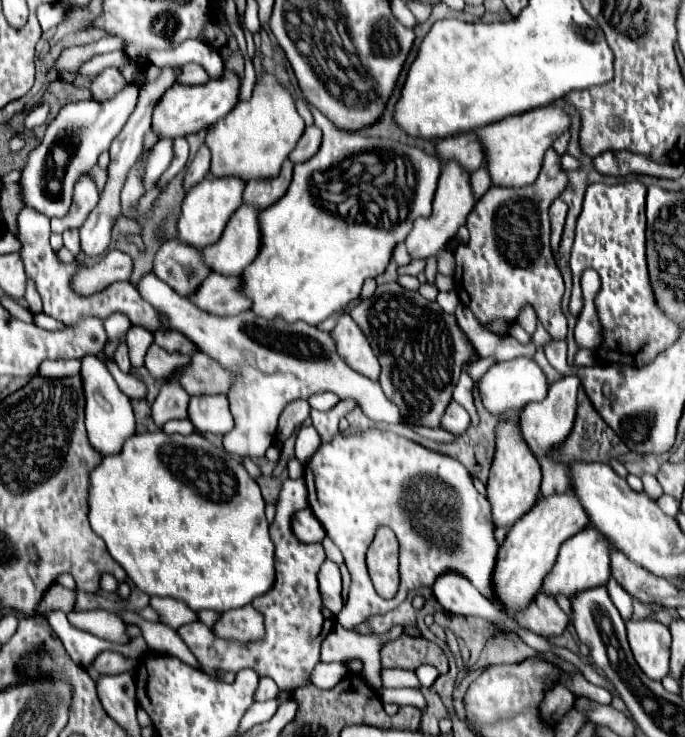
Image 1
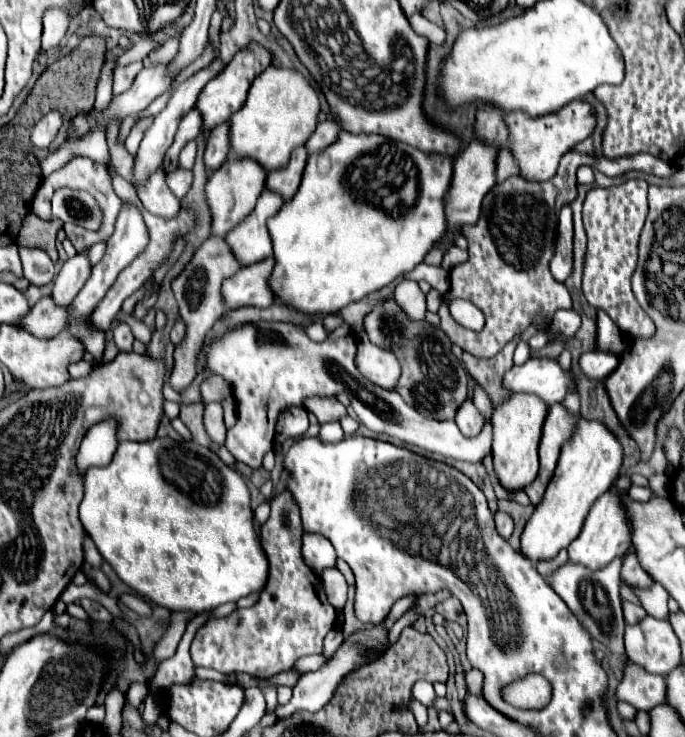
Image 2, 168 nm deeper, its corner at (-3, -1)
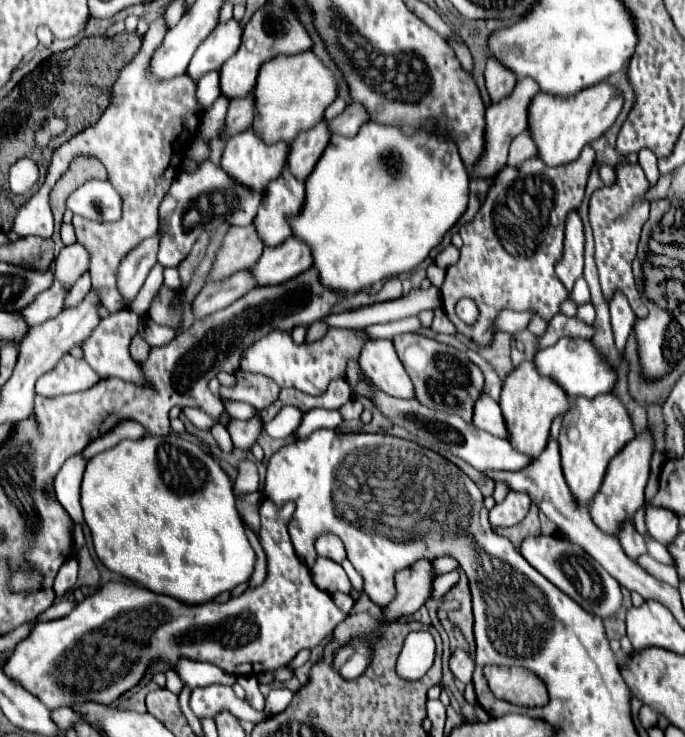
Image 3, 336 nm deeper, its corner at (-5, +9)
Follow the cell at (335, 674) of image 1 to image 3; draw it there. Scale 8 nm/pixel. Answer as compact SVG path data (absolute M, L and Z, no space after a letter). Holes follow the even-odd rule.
M277 687L277 689L273 689L273 691L267 695L265 713L267 713L267 715L275 715L275 713L283 711L283 709L289 705L291 697L293 697L293 691L289 691L287 687Z

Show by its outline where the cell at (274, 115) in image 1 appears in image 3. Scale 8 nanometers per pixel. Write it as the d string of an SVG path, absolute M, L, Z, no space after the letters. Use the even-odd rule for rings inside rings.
M311 51L297 55L279 55L261 65L259 77L253 89L255 97L255 121L251 129L265 143L291 143L301 131L313 129L323 111L337 97L337 79L329 67L325 67Z

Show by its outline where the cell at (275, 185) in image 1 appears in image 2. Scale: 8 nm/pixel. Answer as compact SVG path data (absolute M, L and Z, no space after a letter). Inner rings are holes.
M297 147L291 153L291 159L289 159L287 167L269 171L267 189L281 193L285 197L285 201L289 201L295 195L299 183L301 183L301 175L303 175L305 165L307 165L307 149L305 147Z

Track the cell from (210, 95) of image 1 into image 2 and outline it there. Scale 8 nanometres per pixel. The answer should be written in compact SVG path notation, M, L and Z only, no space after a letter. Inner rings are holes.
M249 43L247 53L245 53L245 49L241 49L241 51L229 61L229 65L227 65L215 79L211 79L211 81L205 85L205 89L201 91L201 95L199 95L199 99L197 99L197 109L201 111L201 115L203 115L203 119L205 119L205 129L213 129L213 127L217 127L217 125L229 121L231 115L233 115L235 111L239 111L241 105L245 103L247 91L249 91L249 87L251 87L251 81L253 81L261 71L265 71L269 65L271 65L271 53L269 53L263 45L259 45L259 43Z

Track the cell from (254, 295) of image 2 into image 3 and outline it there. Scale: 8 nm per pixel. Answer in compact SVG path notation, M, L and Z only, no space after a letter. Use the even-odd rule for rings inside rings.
M289 237L277 247L265 247L251 275L259 287L279 285L311 267L311 251L297 237Z

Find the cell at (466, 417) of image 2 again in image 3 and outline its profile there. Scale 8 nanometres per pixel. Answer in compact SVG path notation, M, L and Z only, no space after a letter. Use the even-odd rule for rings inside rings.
M483 393L479 401L475 401L475 413L473 413L473 425L477 429L483 429L487 433L493 433L497 437L505 437L507 429L503 423L501 407L497 401L493 401L489 395Z

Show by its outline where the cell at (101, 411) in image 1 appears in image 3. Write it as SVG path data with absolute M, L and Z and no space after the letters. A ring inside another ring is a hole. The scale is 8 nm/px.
M77 453L75 457L67 459L61 471L55 477L55 491L59 503L67 509L67 513L73 517L77 525L85 525L83 521L83 509L79 503L79 485L83 481L83 469L87 465L87 459L83 453Z

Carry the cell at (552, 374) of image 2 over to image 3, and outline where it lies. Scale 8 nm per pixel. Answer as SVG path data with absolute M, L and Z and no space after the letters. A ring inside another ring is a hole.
M563 337L555 345L539 349L533 363L543 377L557 381L571 399L575 399L575 397L597 397L601 393L609 393L611 387L615 385L615 373L611 371L611 367L603 361L603 357L595 351L591 341L587 341L587 339Z

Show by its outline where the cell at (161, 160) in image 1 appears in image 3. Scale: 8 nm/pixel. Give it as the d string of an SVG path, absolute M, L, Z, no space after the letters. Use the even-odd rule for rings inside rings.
M211 71L197 81L197 101L203 111L209 109L219 95L219 71Z

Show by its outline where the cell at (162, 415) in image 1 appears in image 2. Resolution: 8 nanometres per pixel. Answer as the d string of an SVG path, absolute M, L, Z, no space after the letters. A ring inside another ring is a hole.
M211 237L211 239L207 239L195 251L191 263L173 281L173 293L175 293L175 299L179 303L179 313L181 313L181 317L187 323L187 337L175 349L175 355L173 355L175 357L175 365L173 365L173 371L171 371L171 377L169 377L169 385L175 391L185 389L195 379L195 357L197 357L197 349L201 347L203 337L209 333L209 327L213 327L213 323L217 323L217 319L225 313L221 285L223 285L225 279L229 279L231 275L235 275L241 267L243 265L237 261L237 257L233 255L231 247L227 245L227 241L223 237Z

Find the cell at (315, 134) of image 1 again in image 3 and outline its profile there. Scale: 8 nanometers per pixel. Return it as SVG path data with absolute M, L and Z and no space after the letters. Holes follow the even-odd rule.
M349 103L341 115L327 121L327 127L331 129L331 135L353 137L365 121L369 121L369 115L365 113L365 109L357 103Z

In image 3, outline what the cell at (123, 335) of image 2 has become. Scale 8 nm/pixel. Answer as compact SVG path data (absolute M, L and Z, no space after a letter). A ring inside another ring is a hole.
M149 237L133 247L119 263L117 269L117 291L125 297L127 307L131 307L141 285L145 283L147 273L157 263L157 237Z

